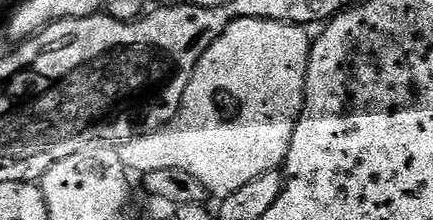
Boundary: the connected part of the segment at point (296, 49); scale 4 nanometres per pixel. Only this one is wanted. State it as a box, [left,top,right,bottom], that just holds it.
[120,19,311,201]

